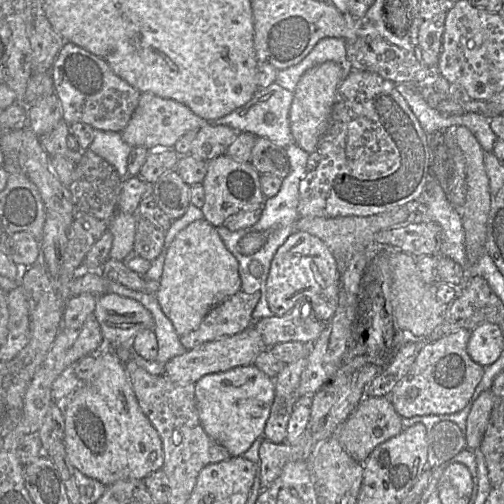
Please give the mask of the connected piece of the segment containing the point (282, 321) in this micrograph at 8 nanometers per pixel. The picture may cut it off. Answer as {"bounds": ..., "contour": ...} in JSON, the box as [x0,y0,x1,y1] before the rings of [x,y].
{"bounds":[253,301,328,348],"contour":[[[308,301],[297,302],[285,315],[263,318],[253,322],[267,348],[283,342],[312,344],[328,322],[315,317]]]}

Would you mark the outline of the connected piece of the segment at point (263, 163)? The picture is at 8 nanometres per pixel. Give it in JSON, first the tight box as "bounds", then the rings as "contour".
{"bounds":[249,137,289,179],"contour":[[[257,137],[249,162],[259,174],[272,174],[284,179],[289,173],[289,160],[285,151],[265,137]]]}

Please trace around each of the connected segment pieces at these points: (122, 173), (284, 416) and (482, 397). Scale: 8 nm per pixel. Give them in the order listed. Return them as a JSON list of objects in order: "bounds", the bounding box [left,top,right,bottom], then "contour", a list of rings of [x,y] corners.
[{"bounds":[89,129,132,178],"contour":[[[96,129],[94,132],[94,139],[89,149],[111,164],[120,178],[128,177],[127,162],[132,147],[122,139],[120,132]]]},{"bounds":[263,393,297,444],"contour":[[[296,393],[290,396],[275,395],[263,431],[265,439],[275,444],[285,443],[289,418],[297,400]]]},{"bounds":[466,390,493,450],"contour":[[[484,390],[473,402],[466,419],[466,447],[470,450],[479,448],[493,408],[493,394]]]}]

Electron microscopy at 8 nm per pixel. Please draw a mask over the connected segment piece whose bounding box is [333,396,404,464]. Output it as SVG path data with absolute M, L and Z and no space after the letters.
M365 396L333 436L353 460L363 464L374 448L403 431L401 419L389 396Z

